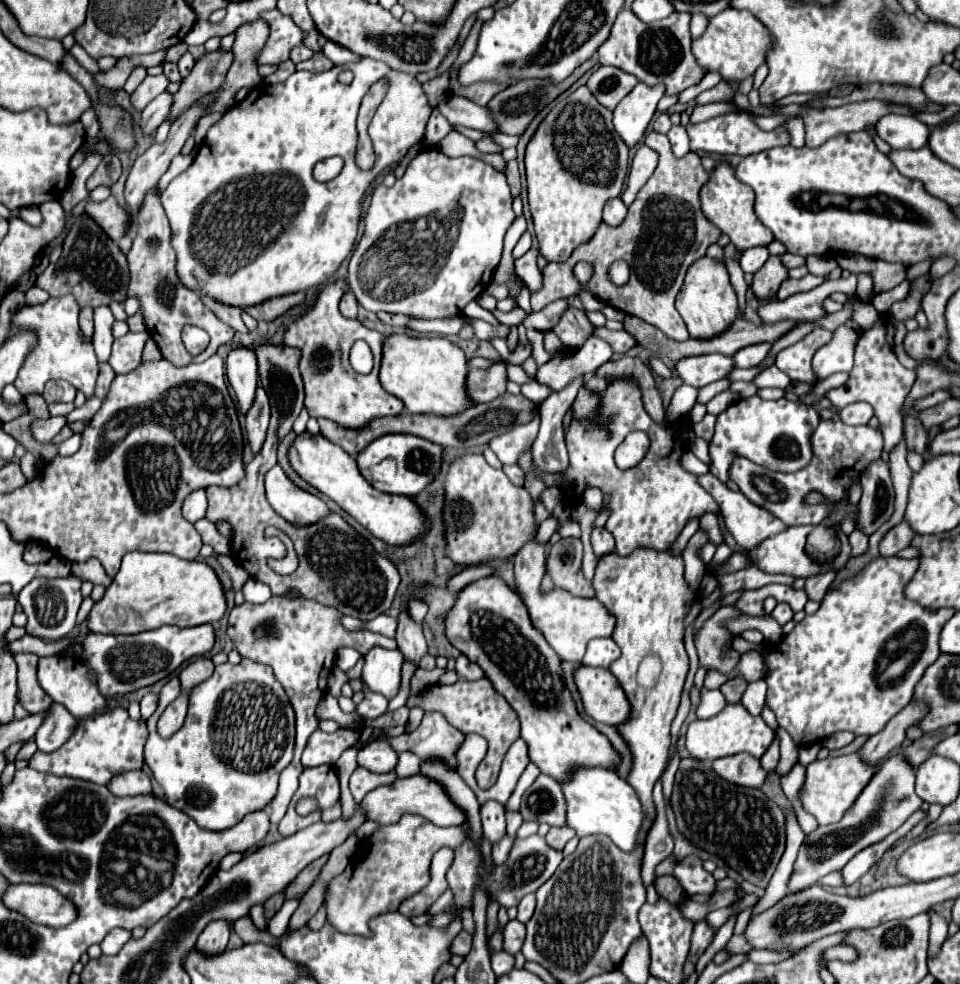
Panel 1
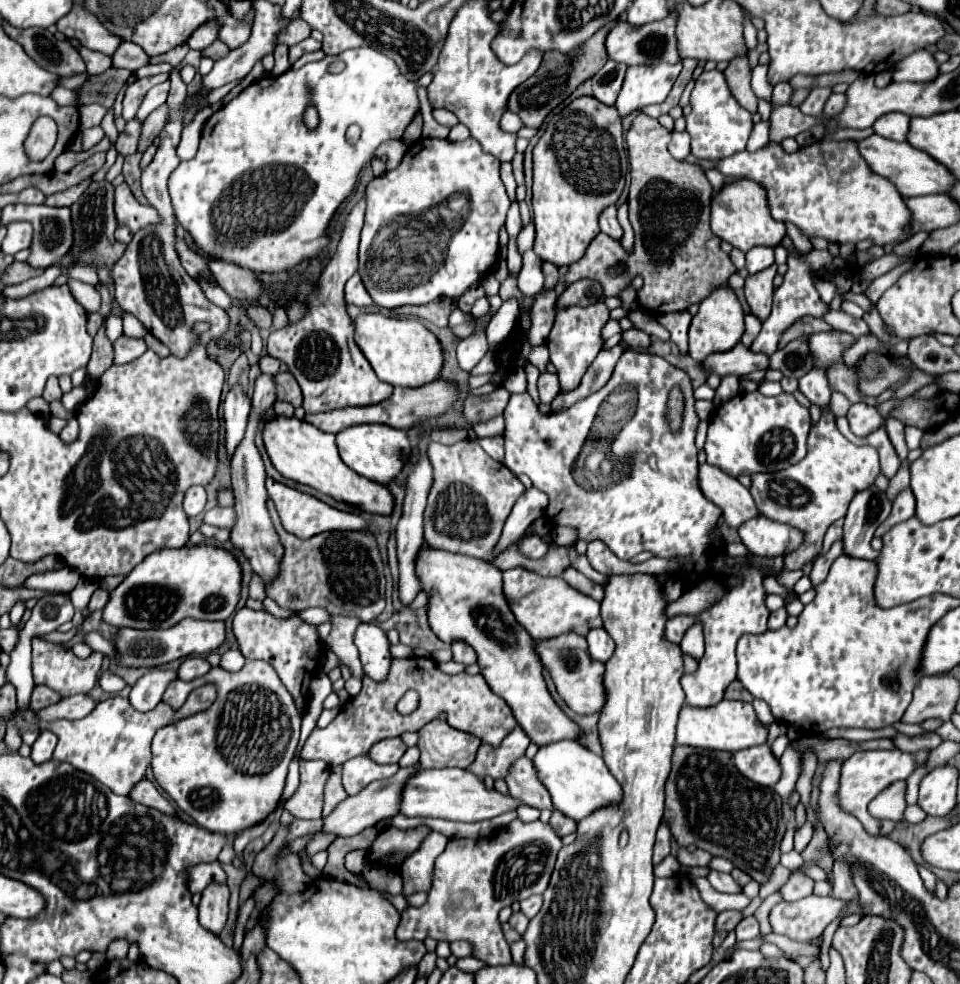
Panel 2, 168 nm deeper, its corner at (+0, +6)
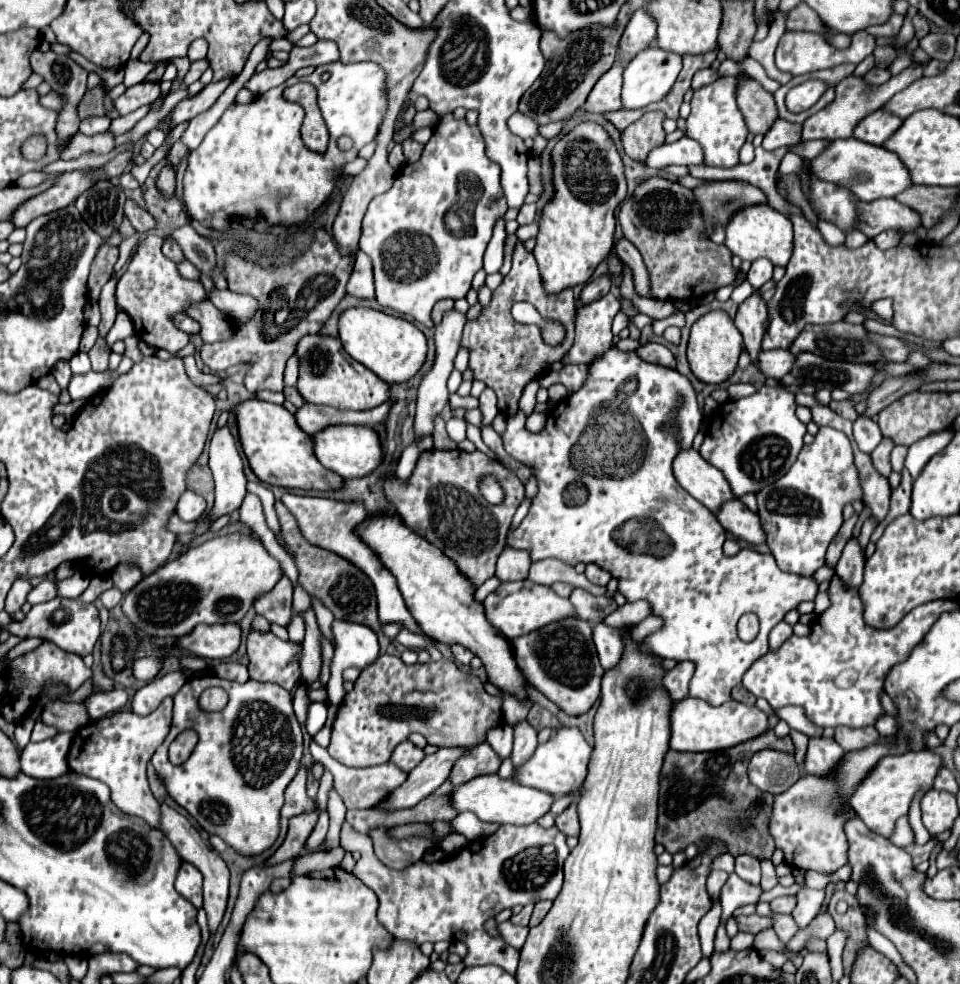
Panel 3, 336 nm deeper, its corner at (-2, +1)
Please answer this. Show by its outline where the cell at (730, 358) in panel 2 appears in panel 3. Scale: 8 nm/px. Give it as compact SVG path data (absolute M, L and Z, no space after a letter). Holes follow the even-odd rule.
M768 350L760 354L760 372L768 378L780 380L784 374L792 370L796 362L796 354L790 350Z

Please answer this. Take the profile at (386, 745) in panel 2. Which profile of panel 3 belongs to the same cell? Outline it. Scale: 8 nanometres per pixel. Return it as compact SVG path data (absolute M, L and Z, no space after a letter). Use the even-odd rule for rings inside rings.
M406 740L406 742L402 742L400 746L396 746L390 762L394 762L396 766L400 766L400 770L410 772L414 766L418 766L418 764L424 760L424 756L426 756L426 754L424 754L422 748L414 746L410 740Z

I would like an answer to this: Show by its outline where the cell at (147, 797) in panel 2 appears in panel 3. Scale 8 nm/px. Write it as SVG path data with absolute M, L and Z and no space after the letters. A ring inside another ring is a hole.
M162 804L162 832L172 842L172 846L180 854L180 858L188 860L204 874L204 910L208 916L208 928L210 928L210 932L214 932L222 922L222 916L226 910L226 900L228 900L230 872L228 872L226 862L220 858L220 854L216 850L208 848L208 844L200 838L198 830L182 814L178 814L174 808L170 808L168 804Z

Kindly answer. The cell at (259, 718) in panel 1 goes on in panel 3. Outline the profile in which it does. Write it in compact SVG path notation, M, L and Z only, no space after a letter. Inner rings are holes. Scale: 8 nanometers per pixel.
M200 674L182 686L182 690L174 696L174 718L168 736L158 746L152 756L152 764L156 774L164 780L168 794L184 808L196 822L208 832L218 834L230 848L234 848L242 856L256 856L268 850L278 834L280 834L280 808L284 804L284 790L288 782L296 776L302 758L302 726L292 710L292 696L288 690L276 684L262 684L256 680L248 680L246 684L222 680L214 674ZM220 686L228 692L228 704L220 712L204 712L198 706L198 698L206 688ZM182 730L194 730L198 734L198 744L192 756L182 764L174 766L168 760L168 746Z

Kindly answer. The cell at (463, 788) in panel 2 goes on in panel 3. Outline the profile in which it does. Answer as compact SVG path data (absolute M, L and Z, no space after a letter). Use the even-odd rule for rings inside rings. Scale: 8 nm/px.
M490 774L490 776L480 776L480 778L474 778L472 782L462 784L452 794L452 802L454 802L454 808L458 812L470 810L470 812L474 812L484 822L526 826L526 824L536 822L540 816L544 816L550 810L550 806L554 802L554 796L552 794L546 794L542 790L524 788L518 782L514 782L512 778L506 778L504 780L498 774Z

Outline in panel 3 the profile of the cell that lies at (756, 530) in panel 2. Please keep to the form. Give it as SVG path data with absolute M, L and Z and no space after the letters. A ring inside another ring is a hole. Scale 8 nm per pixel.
M740 500L724 502L716 512L716 518L724 526L724 530L732 532L736 538L754 544L764 542L764 532L758 514L750 512Z

